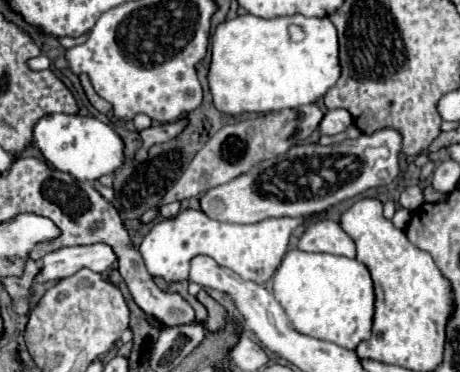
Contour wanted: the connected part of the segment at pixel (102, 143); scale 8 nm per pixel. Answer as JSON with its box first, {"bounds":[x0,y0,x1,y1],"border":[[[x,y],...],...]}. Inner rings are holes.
{"bounds":[34,114,124,182],"border":[[[48,114],[34,126],[34,144],[56,170],[78,180],[94,182],[100,176],[114,174],[124,164],[124,140],[110,126],[92,116]]]}

